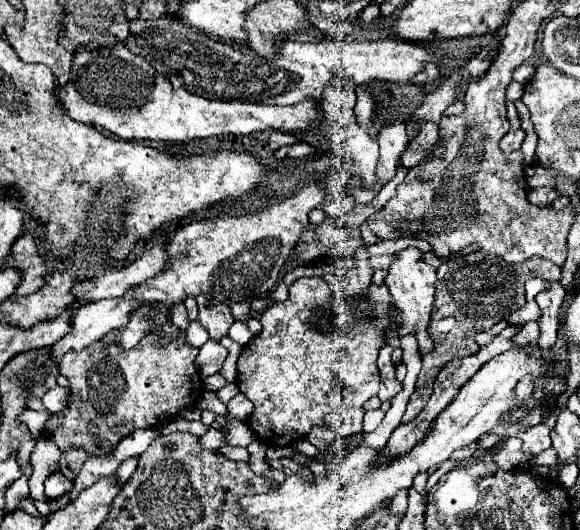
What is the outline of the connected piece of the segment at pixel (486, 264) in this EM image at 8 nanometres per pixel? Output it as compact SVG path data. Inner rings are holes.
M481 253L469 263L465 263L465 259L455 259L445 261L437 269L439 285L431 317L431 337L435 337L435 353L431 353L431 357L423 357L423 369L417 381L417 389L411 395L407 411L403 415L405 423L415 419L417 413L423 411L423 405L429 401L433 393L433 383L441 369L445 369L445 365L455 357L471 355L479 349L475 341L477 331L489 329L491 325L503 321L507 315L525 305L525 281L531 277L547 277L548 281L559 281L561 267L541 257L531 257L521 267L503 265L499 257L487 257L487 253Z

